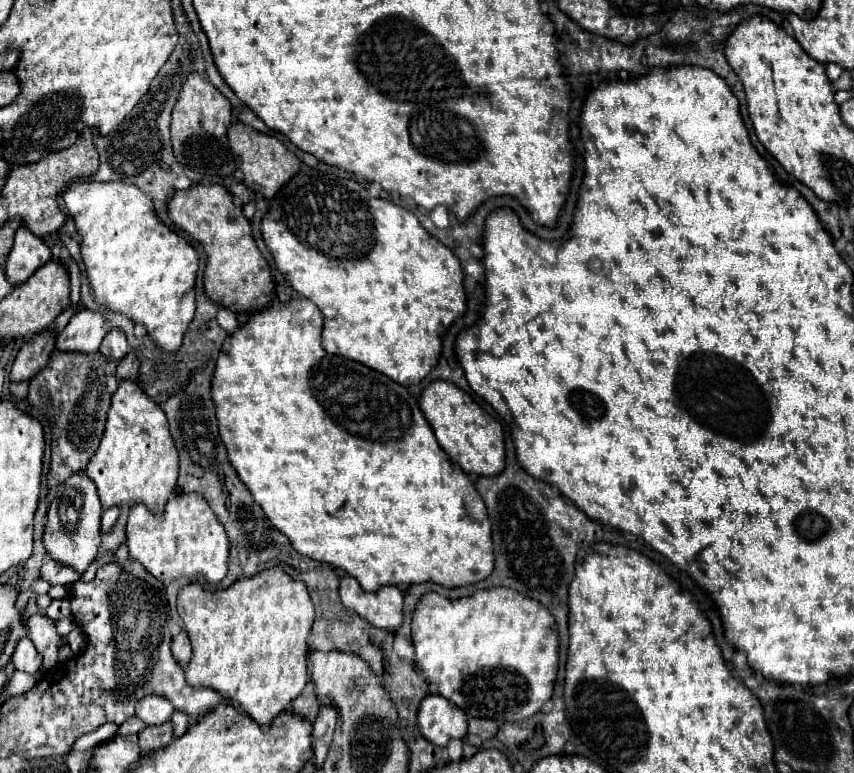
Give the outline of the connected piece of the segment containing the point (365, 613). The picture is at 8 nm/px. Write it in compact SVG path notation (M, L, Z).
M343 577L339 587L343 605L355 609L371 625L387 631L395 631L403 625L403 591L399 587L383 587L375 593L367 593L355 577Z

